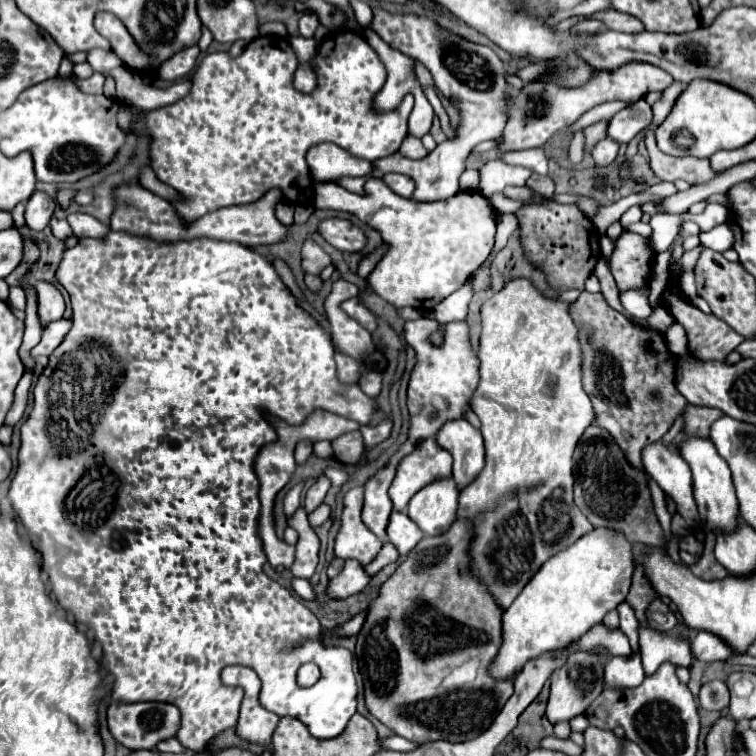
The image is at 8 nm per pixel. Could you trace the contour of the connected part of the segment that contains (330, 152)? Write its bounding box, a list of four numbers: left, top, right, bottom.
[306,143,370,181]

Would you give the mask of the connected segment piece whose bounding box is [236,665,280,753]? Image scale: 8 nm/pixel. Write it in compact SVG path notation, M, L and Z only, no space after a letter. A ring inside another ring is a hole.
M238 665L236 671L238 671L238 681L244 687L244 701L242 701L242 707L240 707L236 735L244 741L258 743L272 753L274 751L272 749L272 735L274 735L274 729L278 727L280 717L276 713L266 711L260 705L260 701L258 701L260 681L258 681L256 673L252 669L244 667L244 665ZM248 673L252 673L250 681L246 679Z

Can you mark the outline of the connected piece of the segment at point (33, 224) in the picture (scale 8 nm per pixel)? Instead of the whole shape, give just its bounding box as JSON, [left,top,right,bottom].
[26,191,56,231]

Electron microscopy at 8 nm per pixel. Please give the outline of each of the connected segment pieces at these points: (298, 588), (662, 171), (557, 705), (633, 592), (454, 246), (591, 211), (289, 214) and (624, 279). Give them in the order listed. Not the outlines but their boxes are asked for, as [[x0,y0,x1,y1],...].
[[292,579,316,601],[644,128,718,185],[546,651,604,723],[626,569,658,623],[350,179,496,309],[577,196,600,219],[276,201,294,226],[610,233,652,291]]

